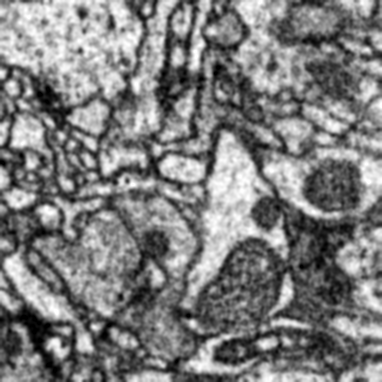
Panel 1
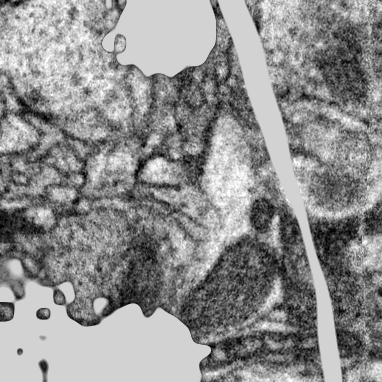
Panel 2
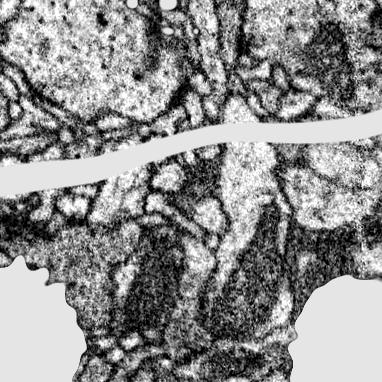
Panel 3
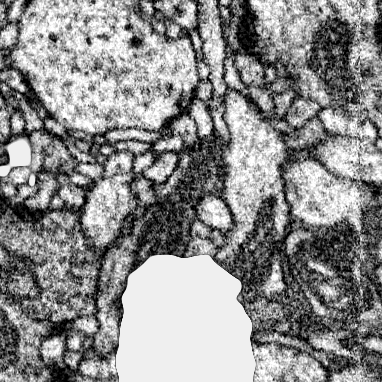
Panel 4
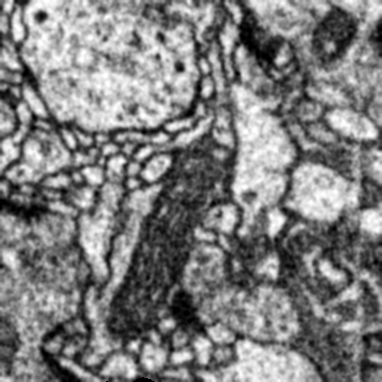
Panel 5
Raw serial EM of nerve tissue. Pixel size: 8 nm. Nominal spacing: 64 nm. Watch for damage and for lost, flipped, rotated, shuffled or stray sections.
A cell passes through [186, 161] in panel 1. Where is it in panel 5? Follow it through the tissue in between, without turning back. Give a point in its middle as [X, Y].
[159, 165]

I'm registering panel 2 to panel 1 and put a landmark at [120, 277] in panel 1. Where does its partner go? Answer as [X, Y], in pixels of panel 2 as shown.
[110, 280]

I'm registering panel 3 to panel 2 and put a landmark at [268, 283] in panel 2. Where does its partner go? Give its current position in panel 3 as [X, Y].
[281, 296]

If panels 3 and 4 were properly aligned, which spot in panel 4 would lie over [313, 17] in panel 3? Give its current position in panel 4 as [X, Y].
[315, 26]

